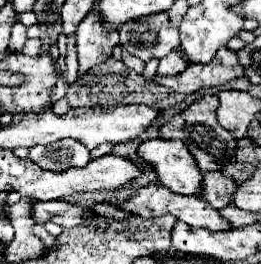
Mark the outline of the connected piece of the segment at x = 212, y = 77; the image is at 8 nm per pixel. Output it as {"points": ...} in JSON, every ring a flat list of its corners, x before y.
{"points":[[221,47,209,65,193,63,185,69,185,73,177,77,155,77,155,81,173,89,175,93,191,95,207,87,225,85,237,77,245,77,245,69,241,67,237,53,229,51,227,47]]}

